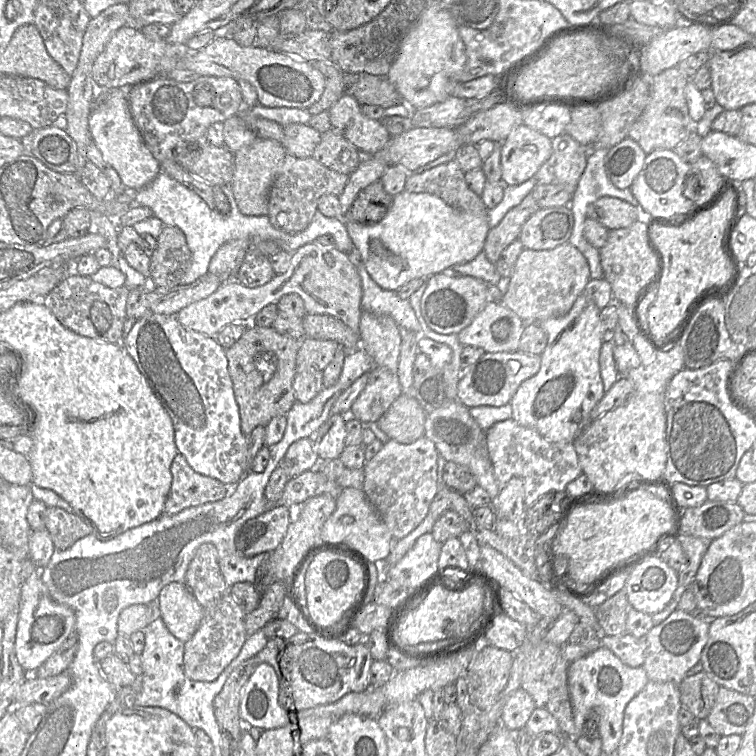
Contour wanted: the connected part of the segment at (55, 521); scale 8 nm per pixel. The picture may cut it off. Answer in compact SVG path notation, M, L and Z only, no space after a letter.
M49 507L45 526L56 550L66 550L79 539L92 534L92 527L75 513Z

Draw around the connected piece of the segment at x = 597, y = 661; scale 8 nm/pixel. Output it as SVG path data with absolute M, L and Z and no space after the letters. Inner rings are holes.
M601 645L597 650L569 664L568 690L572 705L577 738L591 735L602 740L602 752L617 750L623 732L624 710L630 700L648 683L646 671L642 666L629 667L611 650ZM592 712L596 713L594 728L587 726Z

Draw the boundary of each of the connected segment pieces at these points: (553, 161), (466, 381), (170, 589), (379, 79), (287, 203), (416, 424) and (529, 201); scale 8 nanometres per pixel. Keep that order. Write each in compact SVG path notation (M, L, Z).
M564 133L552 138L552 154L535 174L537 184L563 185L574 193L587 164L584 146Z
M485 352L458 383L458 400L467 408L481 405L503 406L509 403L520 384L536 375L541 367L541 355L515 352Z
M183 582L166 585L155 606L169 632L183 643L191 639L204 619L204 608Z
M344 73L343 82L344 93L353 96L360 105L388 108L403 101L387 75Z
M286 153L282 166L272 184L269 194L268 214L274 228L288 234L298 233L307 228L317 211L319 199L323 195L339 196L350 175L331 170L314 158L297 158Z
M402 393L377 424L389 439L411 444L424 436L426 416L427 413L415 397Z
M531 191L520 204L506 213L498 225L489 230L483 251L491 262L496 263L502 251L519 239L522 226L539 209Z

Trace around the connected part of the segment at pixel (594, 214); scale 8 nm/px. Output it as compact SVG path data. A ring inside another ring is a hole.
M601 197L588 207L587 217L592 218L608 230L631 226L643 218L640 208L615 197Z

